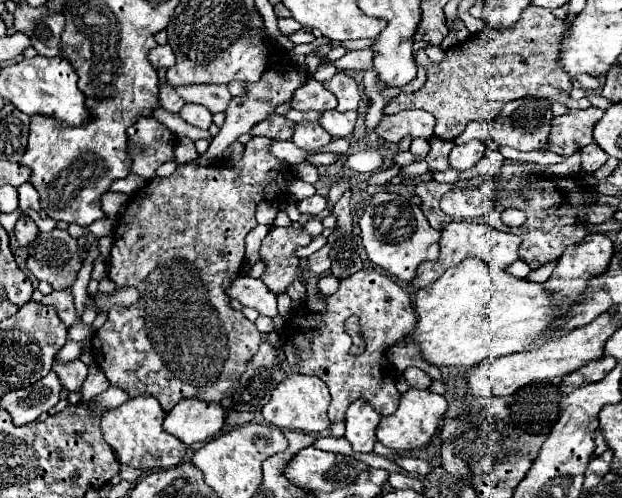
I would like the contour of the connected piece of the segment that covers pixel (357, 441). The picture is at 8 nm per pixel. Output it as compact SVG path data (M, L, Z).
M355 400L345 412L345 438L351 442L355 452L371 452L375 438L375 428L381 420L381 414L367 402Z

